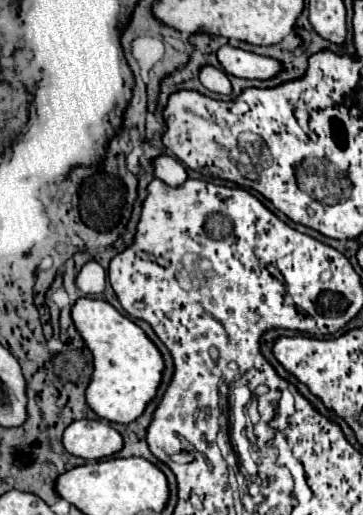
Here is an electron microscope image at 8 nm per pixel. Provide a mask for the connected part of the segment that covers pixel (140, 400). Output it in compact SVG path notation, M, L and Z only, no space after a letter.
M79 298L73 306L73 322L95 358L93 382L85 394L89 408L109 422L129 424L137 420L161 386L165 364L159 348L137 324L99 298Z

